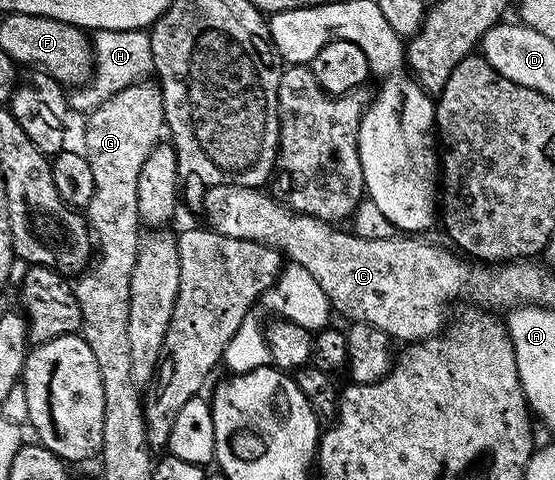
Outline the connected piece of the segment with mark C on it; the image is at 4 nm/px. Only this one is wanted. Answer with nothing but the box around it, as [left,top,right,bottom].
[202,186,472,343]

